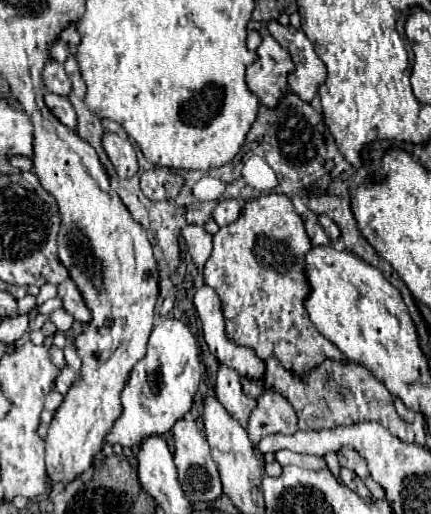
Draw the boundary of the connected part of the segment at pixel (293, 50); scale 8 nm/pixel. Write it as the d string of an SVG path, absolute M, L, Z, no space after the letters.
M271 19L271 23L267 23L267 29L281 43L281 47L289 51L289 55L295 63L295 73L289 75L289 89L293 93L297 93L299 99L311 103L327 77L325 65L317 57L313 43L305 37L305 33L301 29L295 29L291 25L283 27L275 19Z

